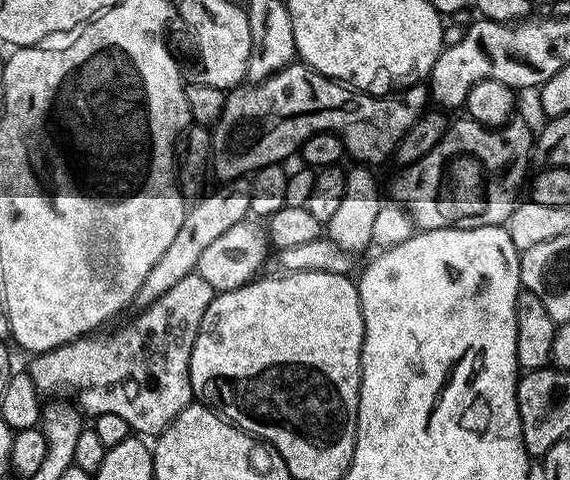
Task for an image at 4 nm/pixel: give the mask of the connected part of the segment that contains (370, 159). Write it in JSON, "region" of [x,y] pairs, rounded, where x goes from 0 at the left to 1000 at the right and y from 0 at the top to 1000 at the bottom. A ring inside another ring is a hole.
{"region":[[[518,131],[498,140],[470,165],[451,173],[426,173],[396,194],[393,231],[372,263],[372,360],[389,381],[444,365],[465,344],[500,338],[500,327],[509,327],[514,319],[518,325],[528,313],[530,300],[556,277],[591,277],[600,290],[602,313],[612,325],[616,319],[623,338],[663,348],[675,327],[696,310],[709,273],[716,273],[716,265],[723,265],[723,256],[730,256],[730,248],[749,233],[749,227],[751,185],[746,175],[719,173],[704,190],[691,190],[682,198],[651,198],[623,190],[598,169],[584,169],[581,160],[561,156],[553,144]]]}

